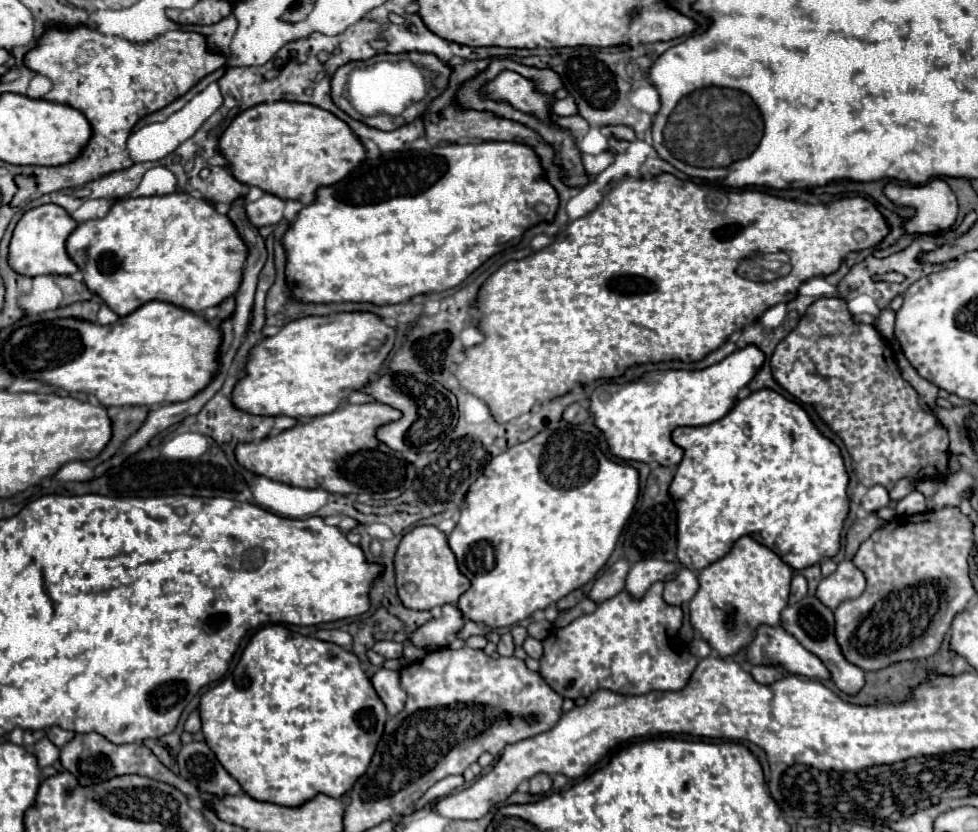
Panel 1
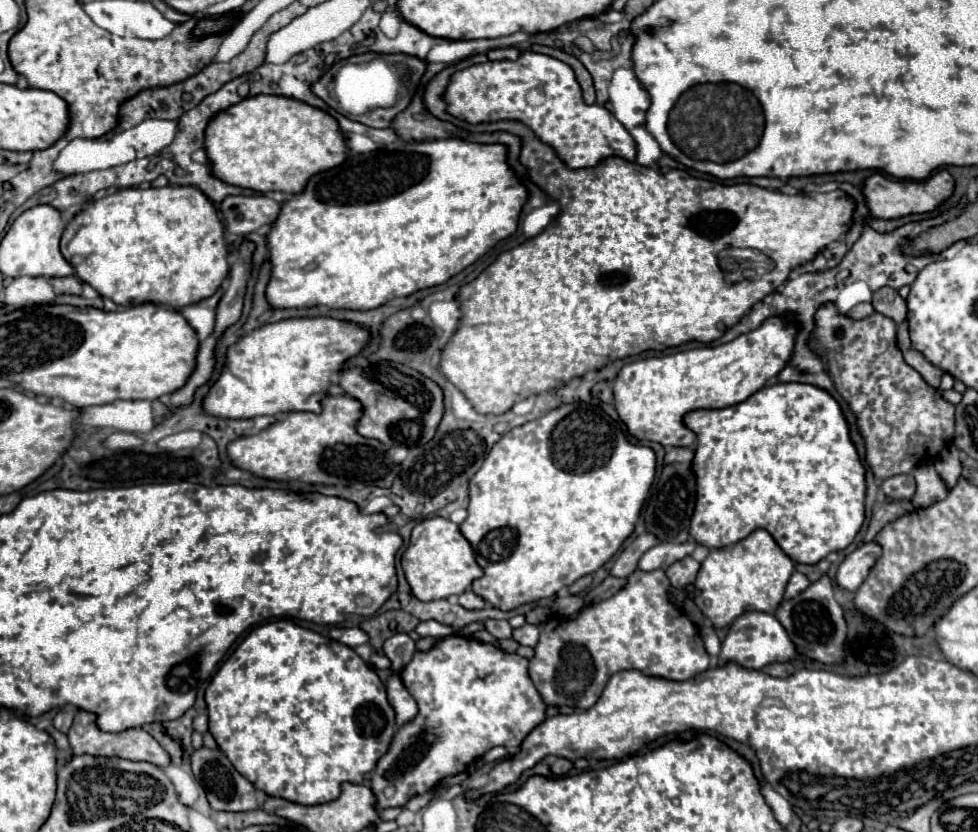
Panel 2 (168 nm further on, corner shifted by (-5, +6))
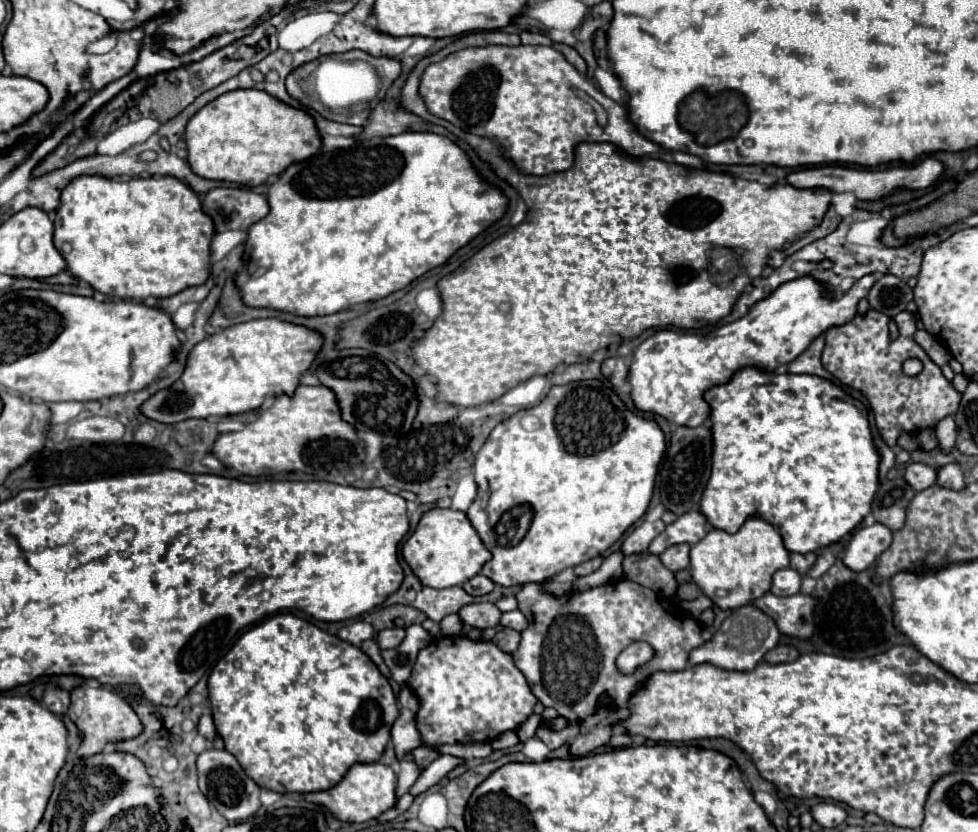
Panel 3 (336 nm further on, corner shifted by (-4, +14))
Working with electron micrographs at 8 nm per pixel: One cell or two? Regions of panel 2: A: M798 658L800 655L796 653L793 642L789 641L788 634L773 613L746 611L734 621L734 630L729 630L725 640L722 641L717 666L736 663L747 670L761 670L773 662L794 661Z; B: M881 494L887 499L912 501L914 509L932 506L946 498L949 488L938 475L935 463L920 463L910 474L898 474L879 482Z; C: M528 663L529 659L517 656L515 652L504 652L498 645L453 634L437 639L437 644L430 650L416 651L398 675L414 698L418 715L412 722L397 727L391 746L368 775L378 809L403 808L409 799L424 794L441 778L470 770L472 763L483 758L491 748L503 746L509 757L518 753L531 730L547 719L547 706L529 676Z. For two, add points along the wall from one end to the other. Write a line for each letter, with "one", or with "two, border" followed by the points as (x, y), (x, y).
A: one
B: two, border (911, 472), (916, 484), (911, 499)
C: one

